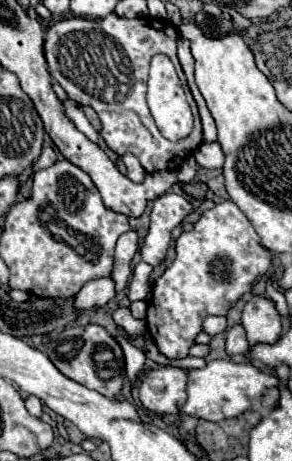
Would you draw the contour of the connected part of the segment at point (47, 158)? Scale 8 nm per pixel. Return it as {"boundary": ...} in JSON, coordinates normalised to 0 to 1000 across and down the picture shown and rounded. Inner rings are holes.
{"boundary":[[[151,319],[144,332],[137,332],[137,341],[130,341],[130,349],[116,354],[116,367],[110,371],[123,375],[137,367],[158,367],[158,362],[185,358],[185,354],[192,354],[192,328],[178,319]]]}

